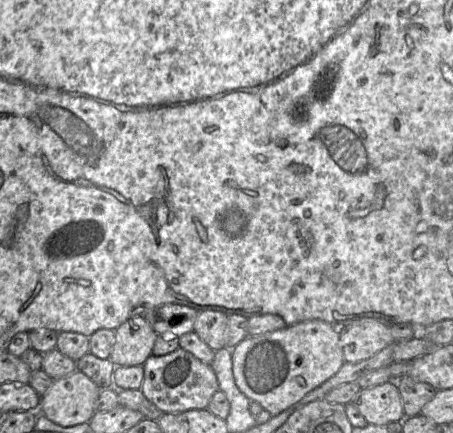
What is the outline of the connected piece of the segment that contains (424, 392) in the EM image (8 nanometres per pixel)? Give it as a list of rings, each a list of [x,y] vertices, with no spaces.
[[[409,376],[400,378],[397,382],[405,417],[421,414],[421,410],[436,394],[437,390],[424,382],[415,381]]]

